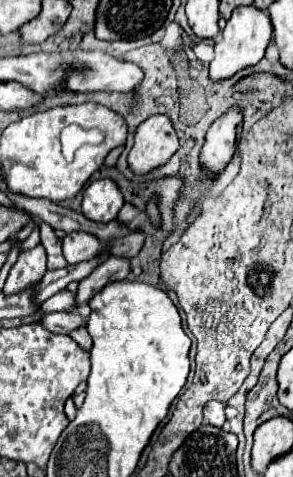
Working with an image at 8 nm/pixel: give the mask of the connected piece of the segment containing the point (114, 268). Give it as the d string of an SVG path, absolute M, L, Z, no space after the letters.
M107 257L89 277L85 277L79 283L77 289L77 305L83 305L89 301L89 297L93 297L93 293L97 293L97 289L105 287L109 281L117 281L117 279L127 279L127 275L131 273L131 261L127 257Z

